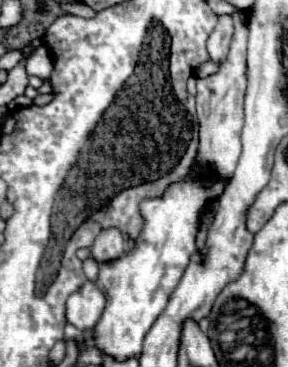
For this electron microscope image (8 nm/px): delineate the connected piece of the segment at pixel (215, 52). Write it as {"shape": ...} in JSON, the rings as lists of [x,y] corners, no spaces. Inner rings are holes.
{"shape":[[[221,16],[215,30],[211,32],[211,36],[207,40],[207,52],[209,52],[211,62],[221,62],[227,56],[231,36],[233,36],[233,18]]]}

